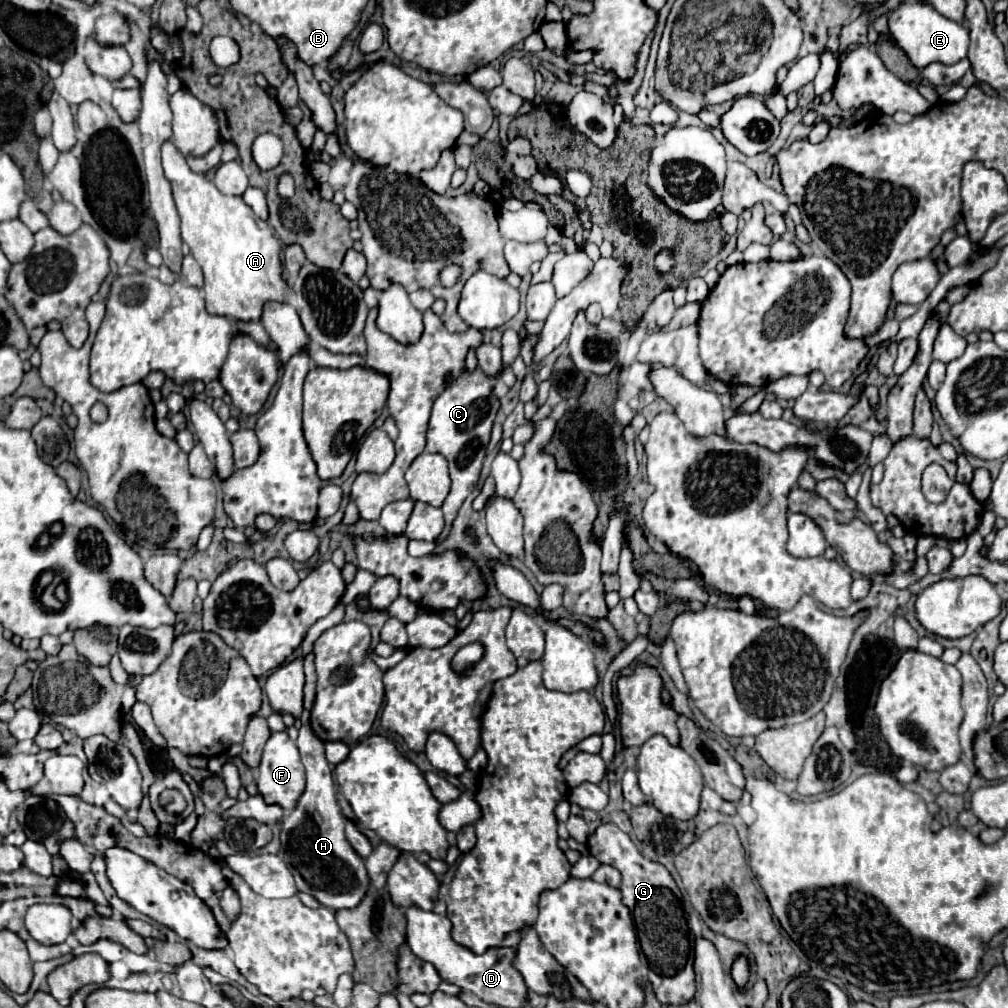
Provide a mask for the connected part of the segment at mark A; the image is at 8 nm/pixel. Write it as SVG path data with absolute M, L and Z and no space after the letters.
M165 142L161 152L163 170L173 186L173 198L181 218L181 238L205 274L203 292L207 312L235 318L237 322L259 322L263 304L285 302L289 288L281 276L285 270L277 256L281 242L273 228L241 196L225 196L205 174L193 172L173 142Z

